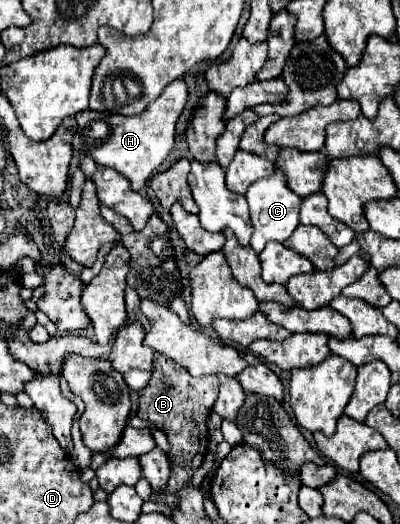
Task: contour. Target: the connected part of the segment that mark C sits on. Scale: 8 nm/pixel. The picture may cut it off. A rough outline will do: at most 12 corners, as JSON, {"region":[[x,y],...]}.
{"region":[[275,171],[247,191],[251,247],[287,241],[301,197]]}

